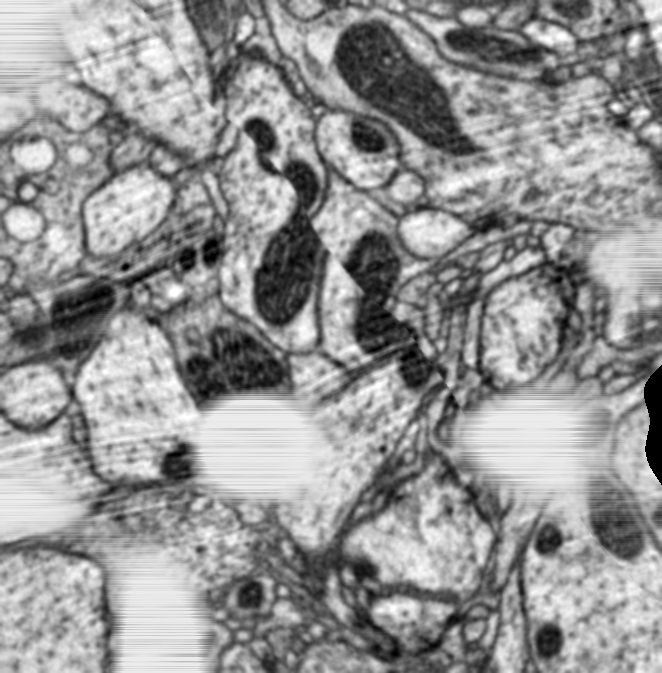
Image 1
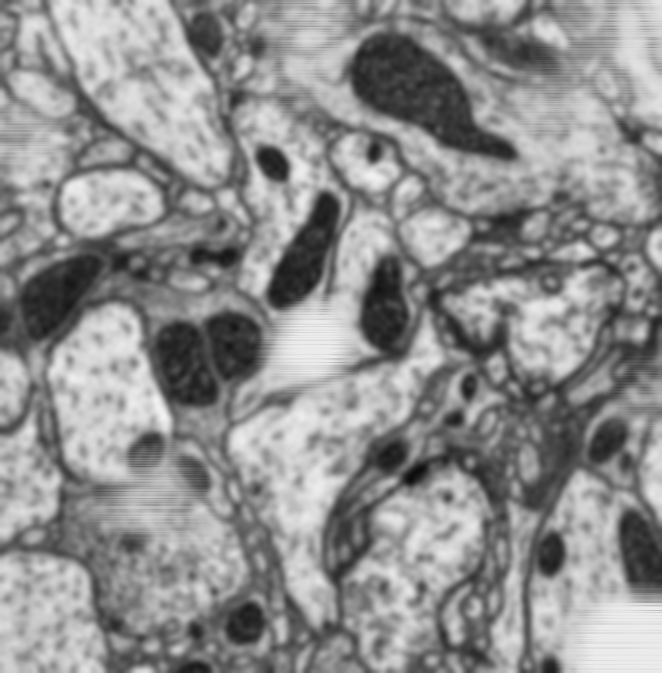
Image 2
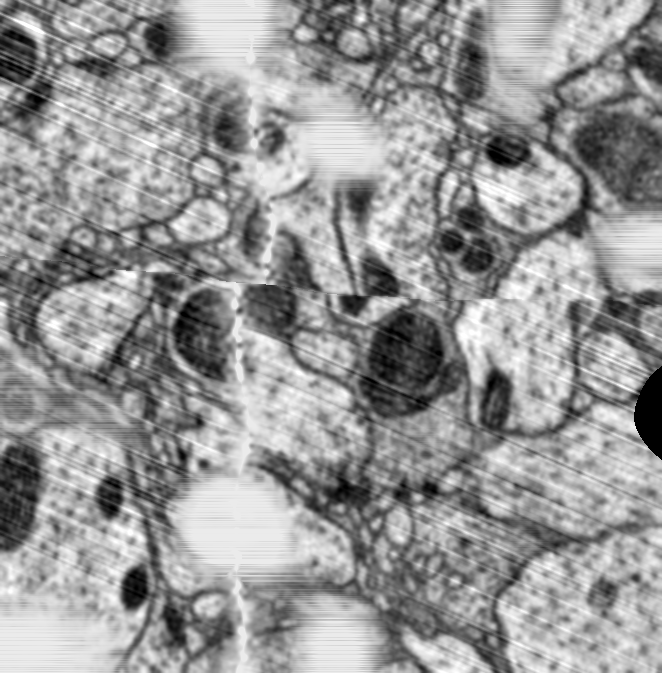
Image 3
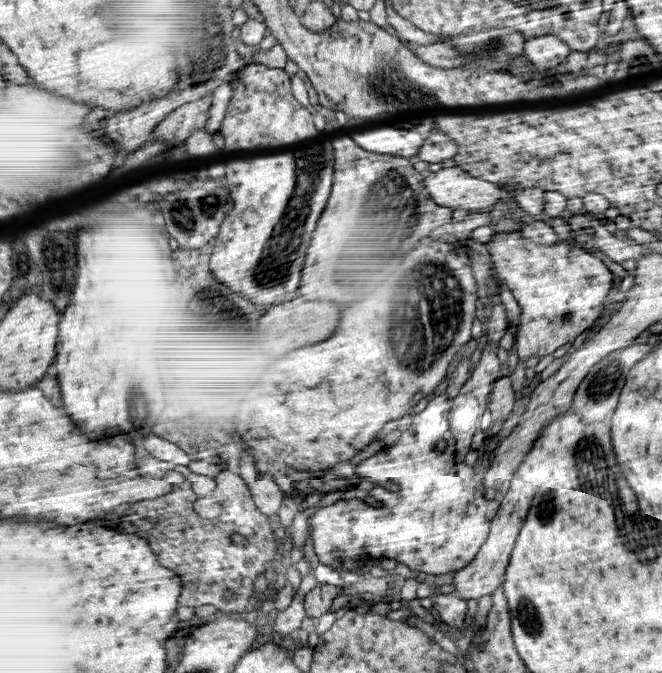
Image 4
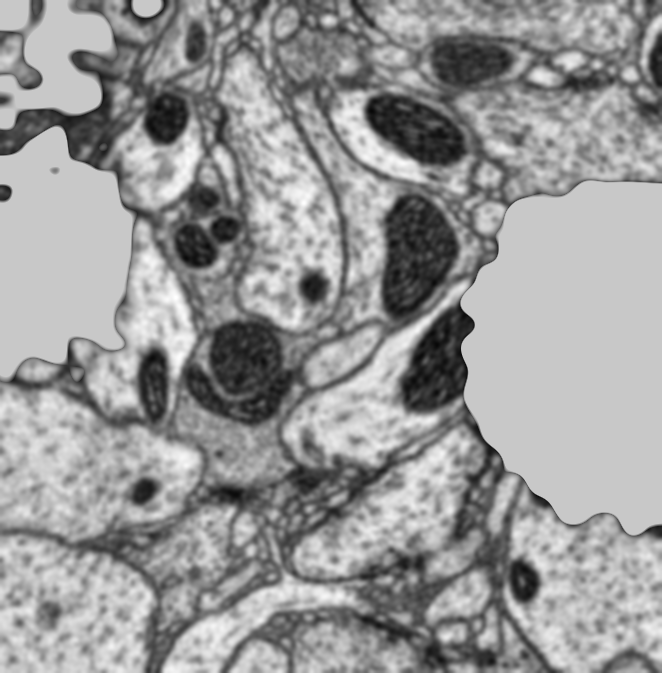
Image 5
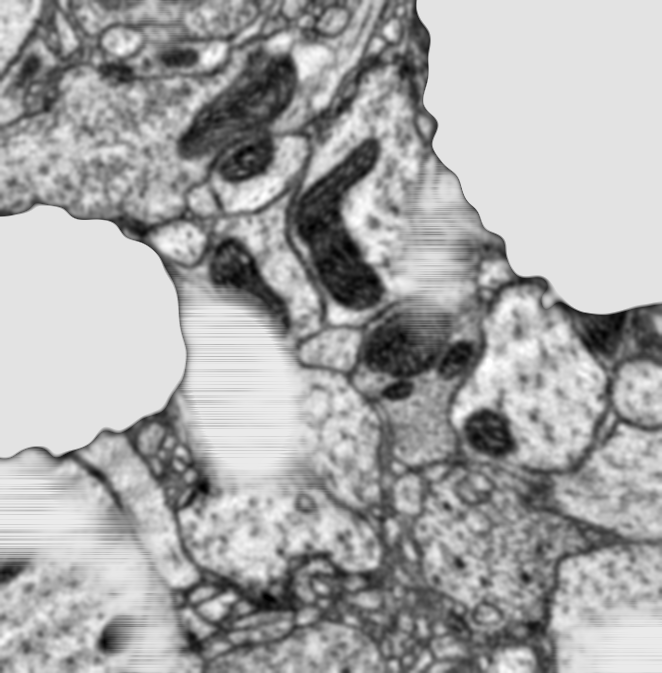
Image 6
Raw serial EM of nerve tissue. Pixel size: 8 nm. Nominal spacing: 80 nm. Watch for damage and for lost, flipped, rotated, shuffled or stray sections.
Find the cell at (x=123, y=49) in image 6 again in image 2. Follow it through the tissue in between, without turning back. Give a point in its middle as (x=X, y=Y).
(x=545, y=27)

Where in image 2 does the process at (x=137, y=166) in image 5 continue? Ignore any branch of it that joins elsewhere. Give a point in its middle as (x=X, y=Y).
(x=103, y=201)

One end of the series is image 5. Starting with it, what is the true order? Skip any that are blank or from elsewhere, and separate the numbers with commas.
5, 3, 4, 6, 1, 2

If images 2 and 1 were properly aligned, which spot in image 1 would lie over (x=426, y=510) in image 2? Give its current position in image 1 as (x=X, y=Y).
(x=418, y=536)

